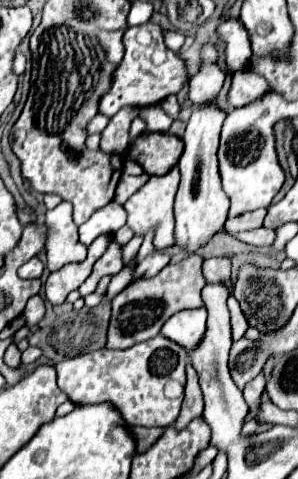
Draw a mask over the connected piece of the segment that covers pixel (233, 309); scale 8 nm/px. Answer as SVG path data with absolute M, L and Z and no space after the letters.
M232 297L232 301L228 301L230 307L230 315L232 315L232 339L238 341L240 337L244 337L246 329L248 329L248 321L240 309L240 303Z

